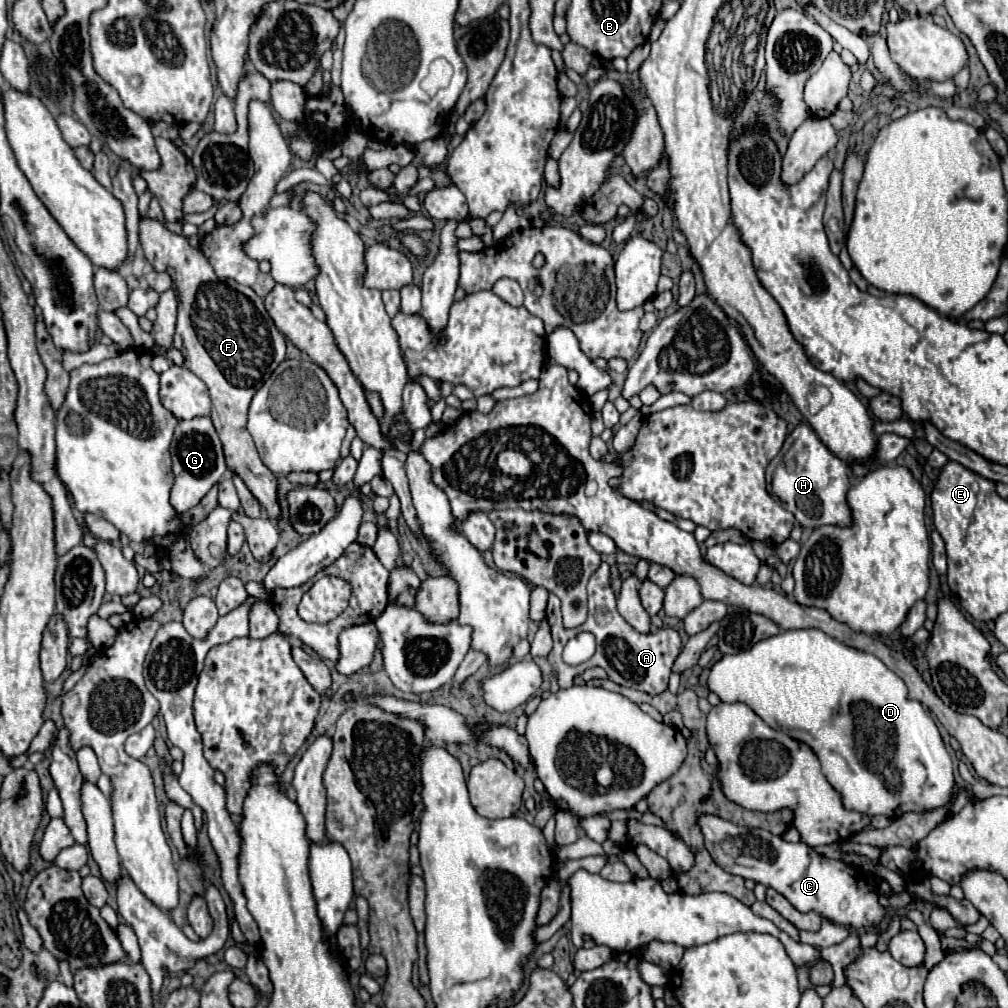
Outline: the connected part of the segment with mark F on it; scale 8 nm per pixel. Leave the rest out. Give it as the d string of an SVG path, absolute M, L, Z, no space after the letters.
M148 217L140 219L140 245L156 271L168 271L172 275L174 291L178 295L173 347L182 353L183 366L200 377L210 391L212 423L222 441L226 465L246 483L250 493L266 509L268 517L278 521L278 479L258 457L256 445L246 431L246 413L254 393L284 361L286 339L266 313L262 297L236 281L220 281L202 251L192 247L186 237L168 231L162 221L152 221Z

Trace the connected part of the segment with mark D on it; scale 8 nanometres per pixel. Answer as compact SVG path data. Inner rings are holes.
M794 629L794 631L782 631L776 637L768 637L764 641L758 641L754 647L750 647L748 651L740 651L734 655L722 655L720 661L716 661L710 669L708 675L708 689L712 693L716 693L720 697L720 701L724 703L746 703L756 715L760 715L772 729L782 731L786 735L790 735L796 741L806 743L816 757L822 763L822 773L826 775L828 783L840 793L842 805L850 811L860 811L866 815L886 815L890 819L904 815L908 811L924 811L924 809L934 809L934 807L942 807L952 791L954 785L954 775L952 775L952 759L944 747L944 741L940 737L940 731L936 727L936 723L932 721L932 717L928 715L928 711L924 711L924 707L918 701L912 701L908 697L908 689L906 683L894 673L890 671L878 657L852 649L840 641L836 641L834 637L828 637L824 631L820 629Z

